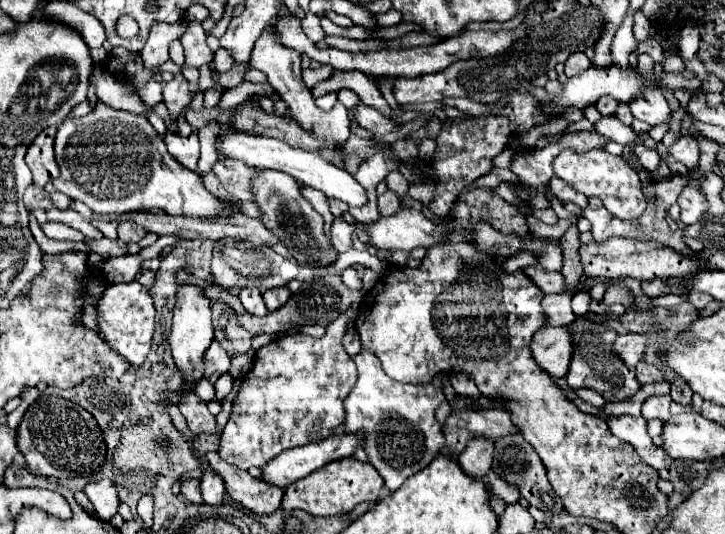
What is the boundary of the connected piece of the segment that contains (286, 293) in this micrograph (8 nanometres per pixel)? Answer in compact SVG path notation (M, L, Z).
M281 286L281 288L271 288L267 292L263 292L263 298L265 298L265 304L269 310L277 310L279 306L283 306L291 296L291 290L287 286Z

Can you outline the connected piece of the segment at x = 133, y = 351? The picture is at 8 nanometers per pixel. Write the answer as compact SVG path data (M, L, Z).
M139 282L111 284L93 308L97 312L97 332L101 338L133 366L141 366L151 350L155 330L155 306L151 304L151 296L147 296L147 288Z

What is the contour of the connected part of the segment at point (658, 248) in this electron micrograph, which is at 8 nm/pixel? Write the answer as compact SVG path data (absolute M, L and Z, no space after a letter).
M611 238L603 244L583 244L579 250L585 274L591 278L623 278L633 276L637 280L653 280L653 278L669 278L669 276L687 276L699 268L699 262L691 258L683 258L673 248L663 246L661 242L641 242L629 238Z

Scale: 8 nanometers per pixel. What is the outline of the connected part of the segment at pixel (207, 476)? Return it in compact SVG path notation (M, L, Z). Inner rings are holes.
M207 468L203 472L203 478L201 478L201 490L203 490L203 500L205 504L213 504L213 506L219 506L225 502L225 482L223 478L213 470L213 468Z

